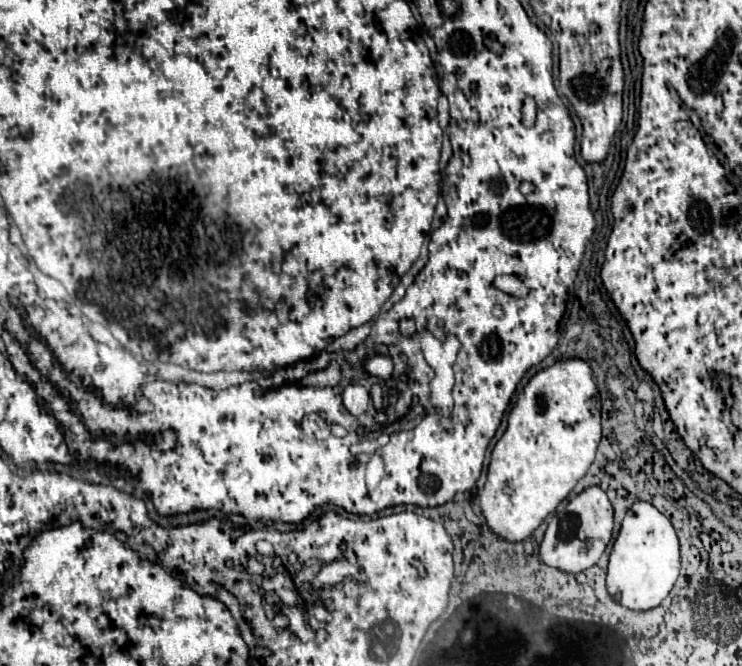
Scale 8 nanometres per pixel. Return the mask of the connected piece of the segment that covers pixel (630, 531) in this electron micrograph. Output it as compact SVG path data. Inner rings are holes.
M636 500L626 512L618 538L610 552L608 562L608 592L614 600L630 610L648 610L672 590L680 572L680 544L670 520L660 514L650 502Z

